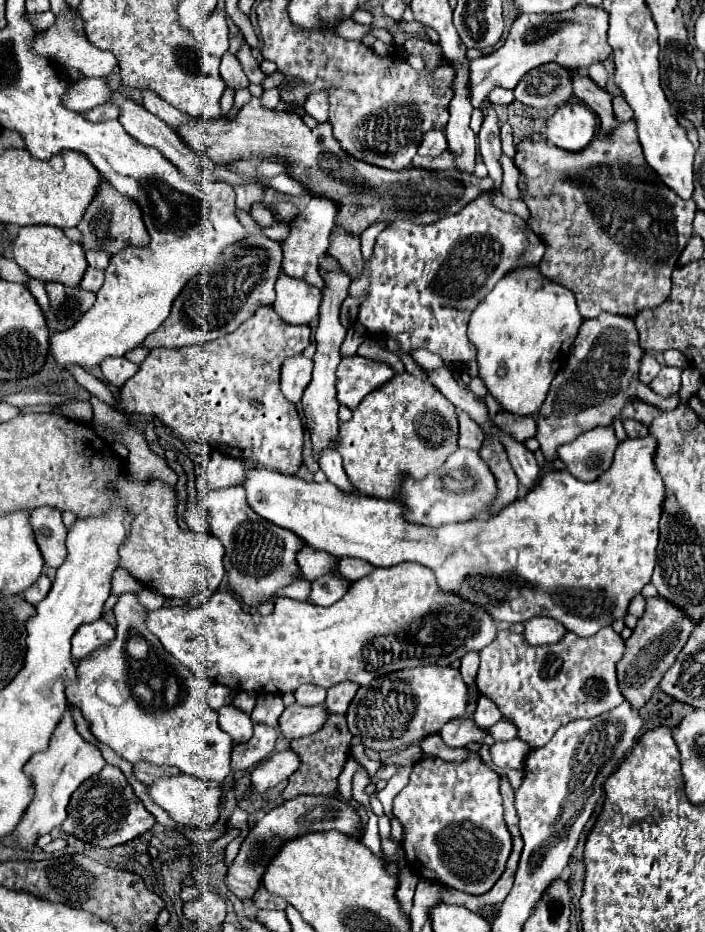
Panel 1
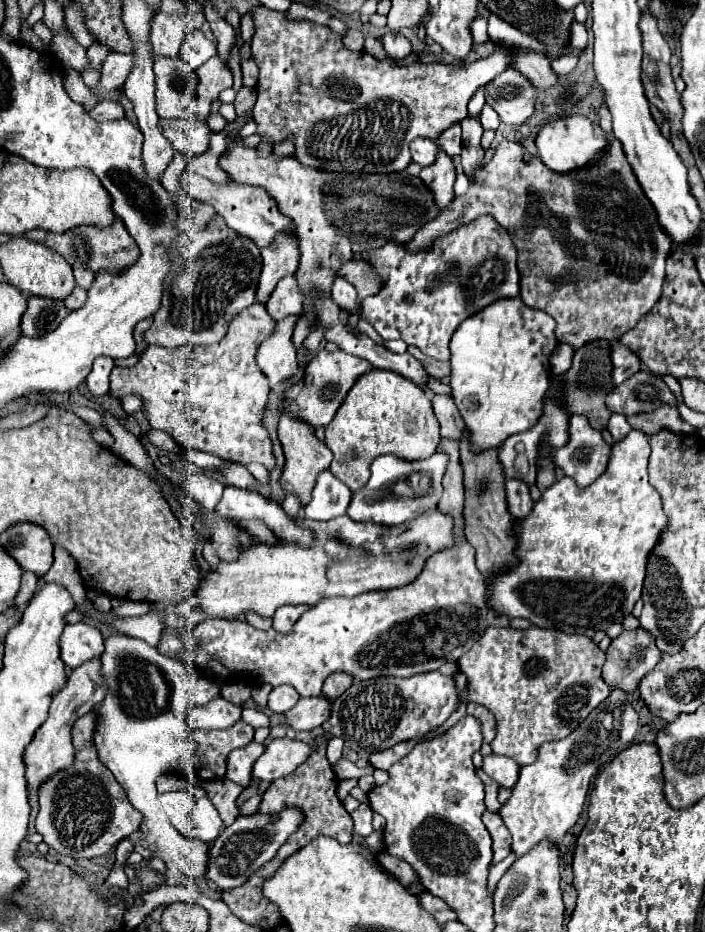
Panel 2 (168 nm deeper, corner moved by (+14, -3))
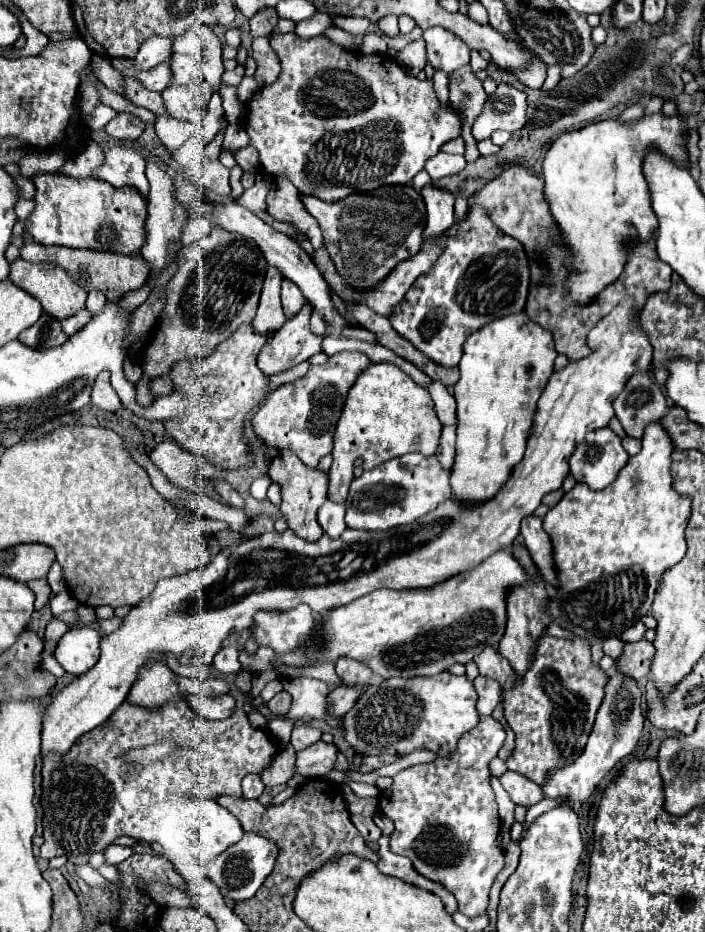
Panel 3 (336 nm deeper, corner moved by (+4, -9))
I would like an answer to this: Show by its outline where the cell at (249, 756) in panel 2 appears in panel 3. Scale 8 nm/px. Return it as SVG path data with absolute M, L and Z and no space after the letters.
M247 774L243 778L243 796L245 798L259 798L263 792L263 782L259 778L259 774Z

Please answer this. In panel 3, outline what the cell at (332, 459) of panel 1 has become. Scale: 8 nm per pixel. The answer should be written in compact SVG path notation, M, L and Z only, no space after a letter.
M327 500L317 512L317 522L321 524L321 528L331 538L339 538L343 534L343 530L347 528L347 524L345 524L345 502L337 504L337 502Z

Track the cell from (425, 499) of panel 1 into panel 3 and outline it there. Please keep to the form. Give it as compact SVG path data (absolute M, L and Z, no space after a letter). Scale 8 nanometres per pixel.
M405 454L363 472L351 482L345 522L349 528L357 530L391 530L433 512L449 496L449 474L439 466L435 456L425 458L421 454Z

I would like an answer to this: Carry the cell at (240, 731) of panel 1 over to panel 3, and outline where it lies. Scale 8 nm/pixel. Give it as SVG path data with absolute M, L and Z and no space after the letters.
M187 694L187 700L189 700L191 708L207 720L229 718L235 710L235 698L231 694L223 694L219 698L205 698L199 694Z

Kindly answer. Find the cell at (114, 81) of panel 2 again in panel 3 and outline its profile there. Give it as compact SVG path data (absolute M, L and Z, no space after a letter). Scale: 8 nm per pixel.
M161 36L149 38L139 48L137 56L133 58L133 70L145 72L145 70L151 70L153 66L165 62L169 58L169 54L171 54L171 46L173 46L171 38L161 38Z

